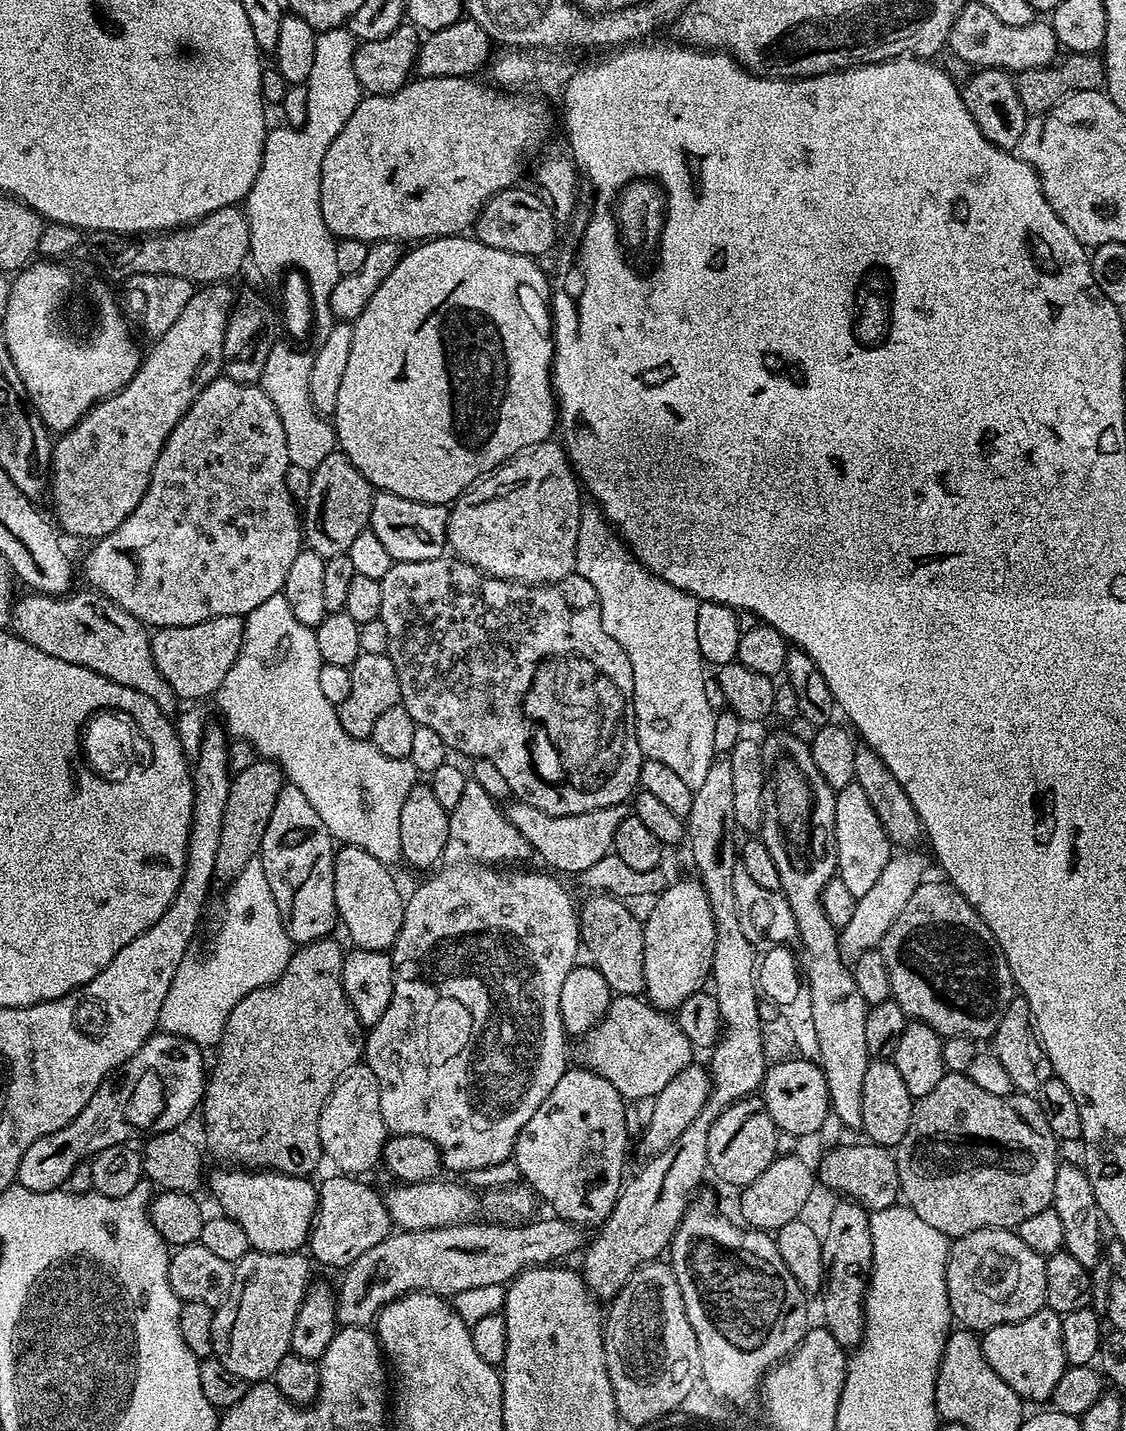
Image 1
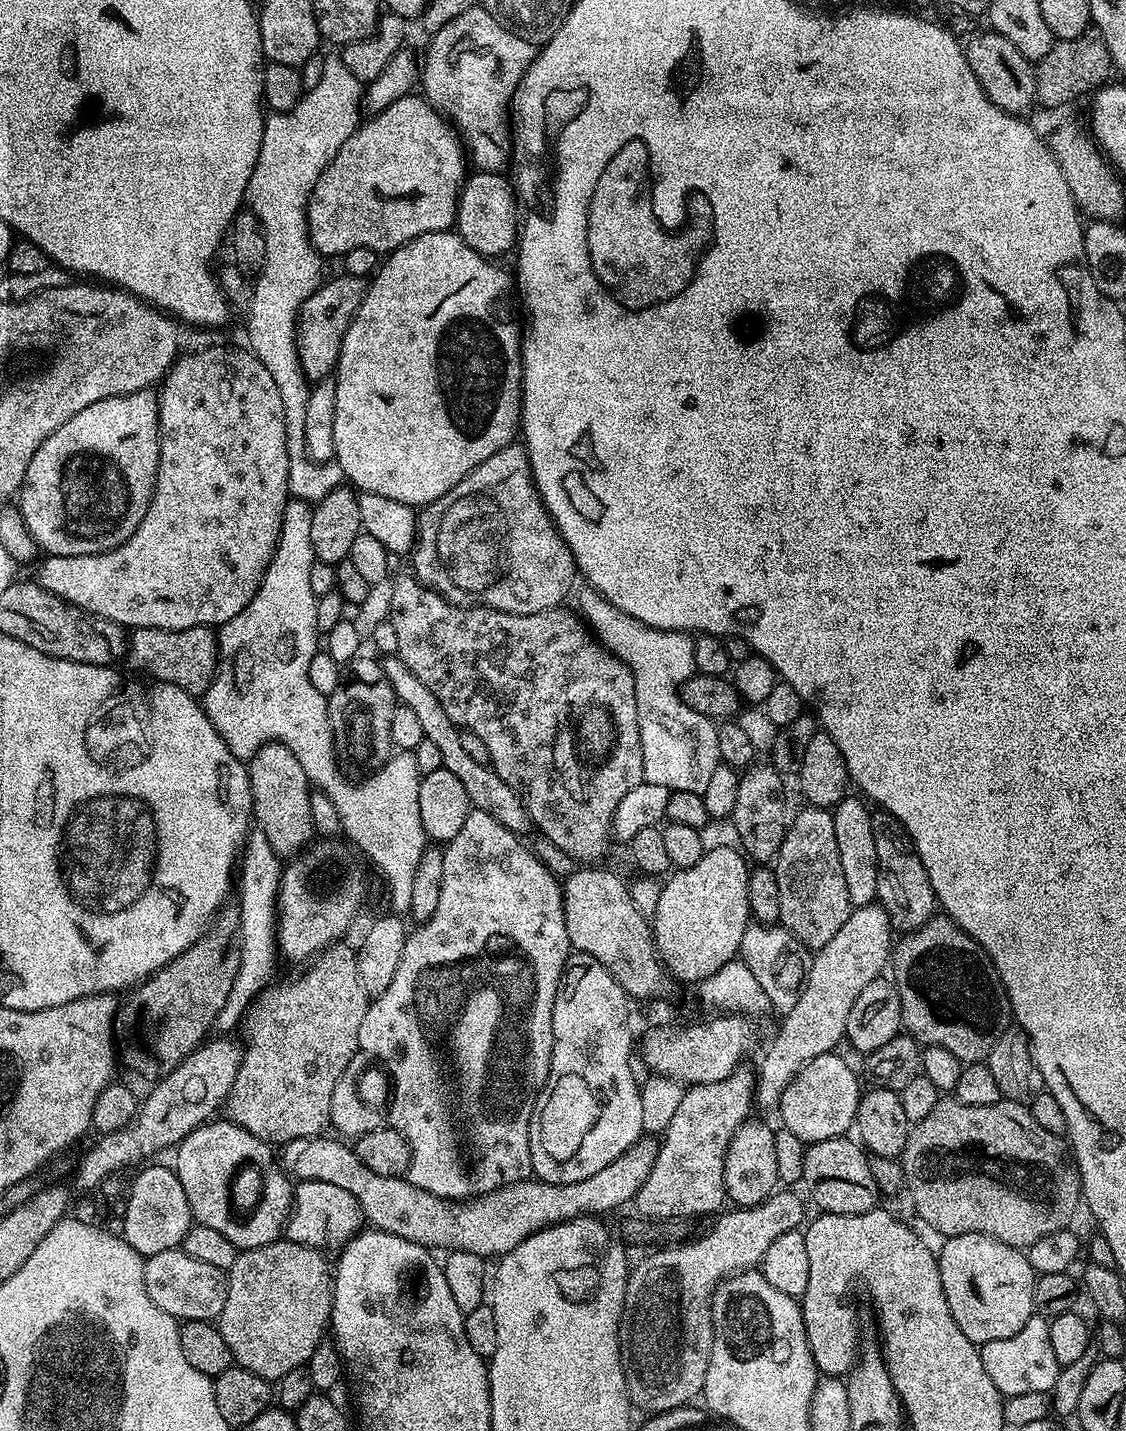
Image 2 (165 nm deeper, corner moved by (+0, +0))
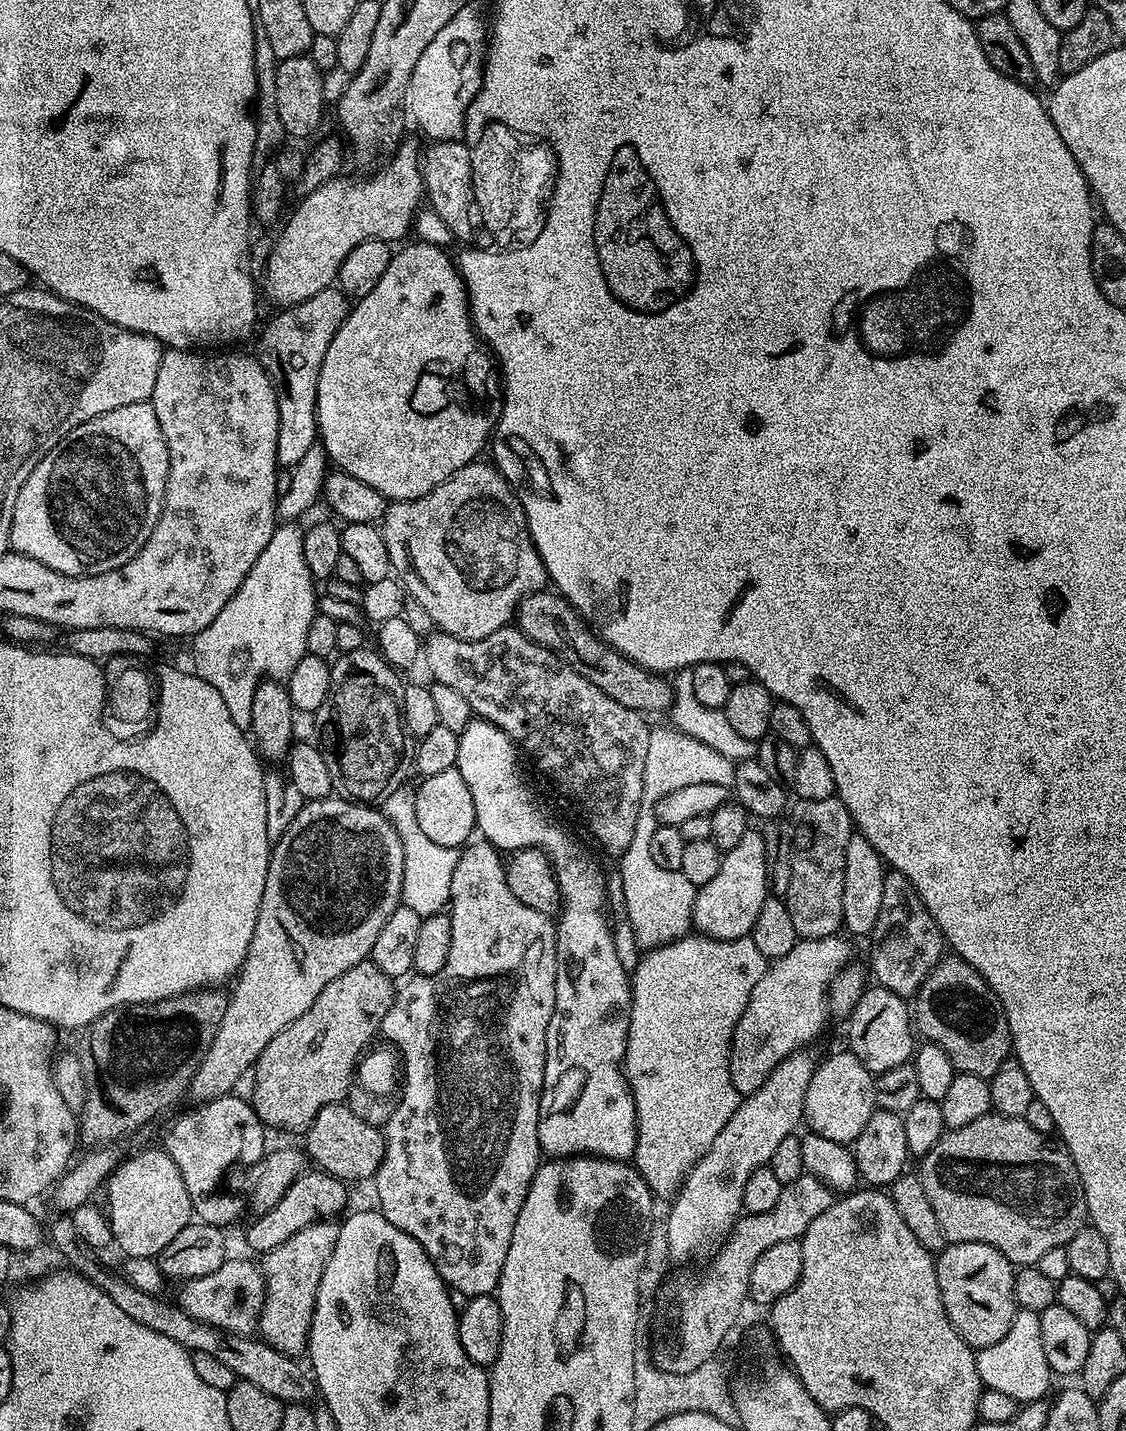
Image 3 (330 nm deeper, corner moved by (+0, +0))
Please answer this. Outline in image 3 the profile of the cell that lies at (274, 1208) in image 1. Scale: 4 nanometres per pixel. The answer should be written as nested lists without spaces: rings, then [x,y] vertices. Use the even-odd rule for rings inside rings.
[[[237,1094],[219,1096],[213,1100],[206,1100],[197,1103],[196,1108],[189,1112],[184,1112],[168,1128],[168,1133],[164,1136],[163,1151],[168,1153],[170,1158],[178,1166],[178,1174],[182,1174],[182,1182],[186,1182],[186,1194],[190,1194],[192,1211],[195,1219],[201,1224],[213,1224],[215,1228],[227,1229],[227,1224],[232,1224],[240,1215],[243,1214],[244,1208],[236,1200],[231,1200],[226,1193],[220,1192],[220,1183],[224,1180],[224,1175],[231,1170],[235,1164],[249,1164],[255,1166],[264,1159],[266,1147],[264,1148],[264,1132],[266,1126],[258,1118],[251,1103],[244,1100]]]

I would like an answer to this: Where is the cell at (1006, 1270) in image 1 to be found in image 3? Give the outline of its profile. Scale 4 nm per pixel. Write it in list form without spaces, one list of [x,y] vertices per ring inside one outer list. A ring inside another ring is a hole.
[[[982,1242],[948,1244],[935,1257],[938,1290],[954,1330],[963,1340],[979,1350],[994,1346],[1015,1318],[1018,1305],[1014,1298],[1014,1266],[994,1246]]]

